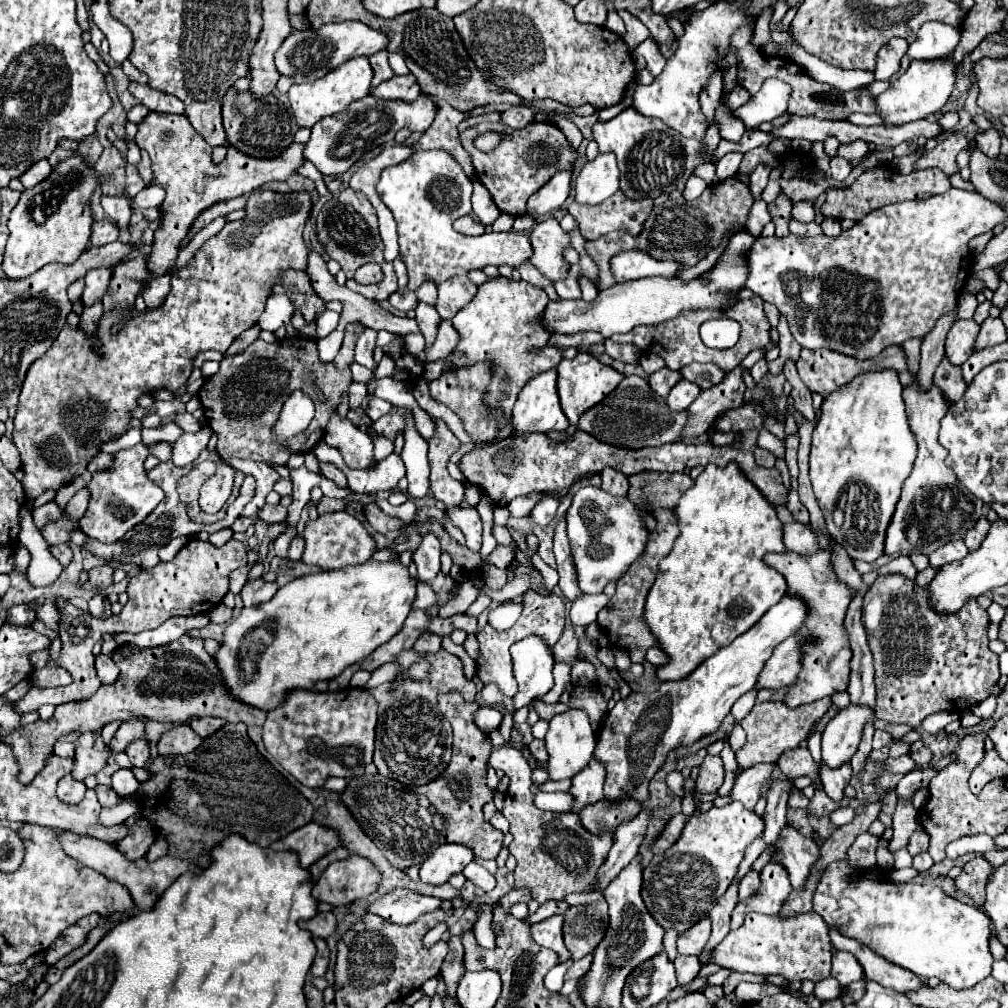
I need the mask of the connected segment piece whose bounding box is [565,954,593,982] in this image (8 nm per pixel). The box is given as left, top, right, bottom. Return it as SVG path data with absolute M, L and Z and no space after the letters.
M589 954L589 956L583 956L581 960L577 960L577 962L569 968L569 972L565 974L565 978L567 978L567 980L575 980L575 982L579 982L579 980L589 972L591 962L593 962L593 956L591 956L591 954Z

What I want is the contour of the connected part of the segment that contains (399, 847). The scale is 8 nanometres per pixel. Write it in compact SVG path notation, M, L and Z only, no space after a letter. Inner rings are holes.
M451 692L439 696L439 710L453 728L453 760L437 780L427 786L405 786L381 774L363 774L353 778L341 794L365 834L381 848L389 864L403 872L447 842L471 848L477 858L497 858L503 848L503 834L483 818L483 806L493 800L495 790L487 786L487 760L493 744L473 722L479 702L465 702L461 694Z

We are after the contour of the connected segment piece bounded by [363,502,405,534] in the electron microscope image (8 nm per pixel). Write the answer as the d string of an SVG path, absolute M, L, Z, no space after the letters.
M375 502L363 504L363 514L365 514L367 522L373 526L373 530L381 532L381 534L387 534L387 532L393 532L393 530L401 530L405 526L399 518L387 516Z

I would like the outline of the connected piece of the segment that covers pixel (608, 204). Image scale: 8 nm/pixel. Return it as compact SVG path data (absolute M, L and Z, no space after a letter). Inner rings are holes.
M615 192L609 200L597 206L573 202L569 212L577 218L581 234L587 240L597 240L613 230L629 230L637 236L651 208L653 200L625 200L623 192Z

